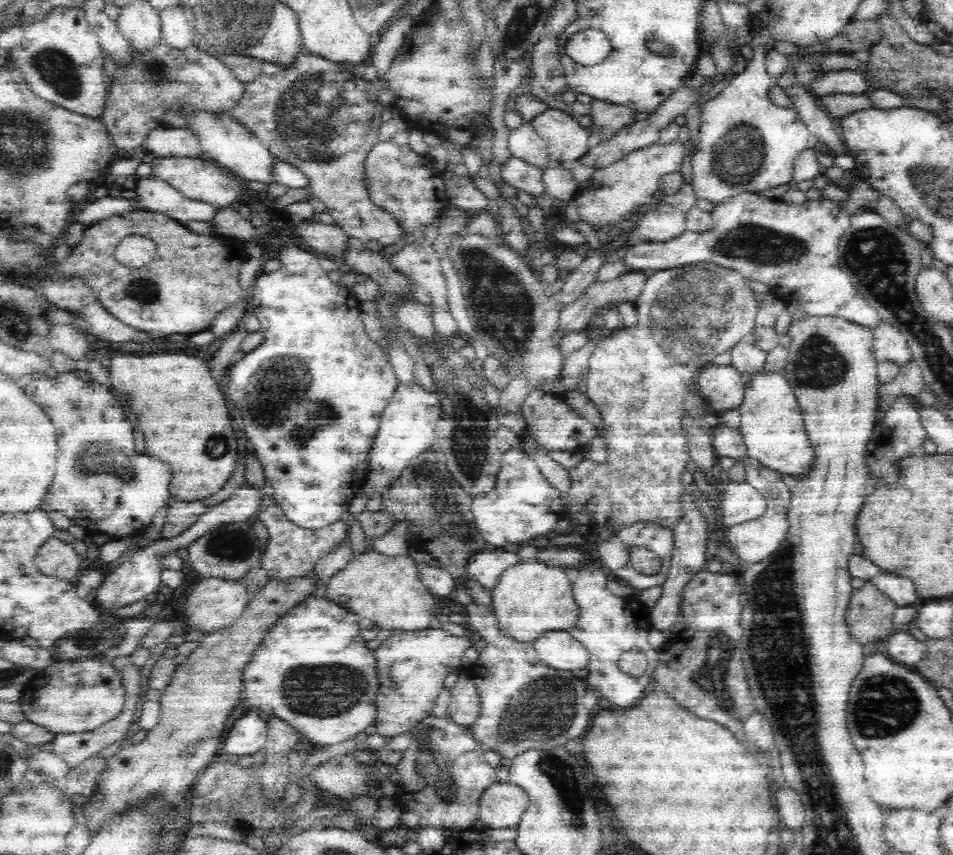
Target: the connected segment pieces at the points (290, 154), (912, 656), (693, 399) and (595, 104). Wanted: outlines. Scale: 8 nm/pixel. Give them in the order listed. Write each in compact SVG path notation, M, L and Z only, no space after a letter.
M304 50L299 52L296 61L275 76L262 74L245 83L242 100L228 111L228 117L254 133L276 160L298 168L308 178L312 194L326 206L325 212L334 218L348 238L361 244L372 241L387 247L402 240L402 229L389 212L370 201L365 184L365 158L370 148L379 142L378 132L383 124L380 120L382 104L374 95L367 99L366 91L372 89L372 83L363 78L360 68L334 63Z
M896 631L881 646L890 660L898 665L916 666L926 658L926 645L921 639L914 638L906 631Z
M712 262L710 263L698 263L696 266L694 264L690 264L687 266L679 266L673 269L666 269L663 271L653 271L648 274L646 284L643 286L642 292L640 293L640 296L635 300L636 305L636 324L632 326L632 328L624 328L620 331L616 331L614 334L607 334L606 337L604 337L600 343L596 345L596 348L592 351L592 354L589 358L589 373L586 375L587 378L587 386L588 390L586 390L585 395L590 398L592 402L594 402L596 408L598 409L598 412L600 412L602 420L604 421L604 426L602 430L602 436L603 436L603 442L606 447L606 451L608 452L608 456L605 462L603 463L595 463L594 461L590 460L583 460L581 463L579 463L574 469L569 468L569 475L571 476L572 484L569 488L568 492L566 494L562 494L566 501L570 501L570 504L572 506L576 506L576 502L589 502L596 504L596 512L594 513L592 520L598 524L598 527L603 527L604 525L610 525L612 527L612 532L610 532L610 535L615 535L620 529L623 529L624 527L630 526L631 524L636 523L654 523L655 525L660 525L662 527L666 527L668 529L673 530L677 527L675 526L676 523L679 523L679 520L682 516L682 507L681 507L681 494L684 490L684 486L680 482L680 476L682 476L682 473L687 469L692 469L691 465L691 456L689 455L689 437L686 436L685 429L682 428L682 417L685 417L685 414L688 413L688 417L692 417L694 421L700 423L703 425L703 423L700 422L700 416L702 414L707 414L709 411L708 407L706 406L706 401L701 398L701 396L696 394L696 391L694 391L694 394L690 393L693 389L697 389L697 374L705 367L710 364L712 364L714 357L718 356L718 354L722 354L723 352L729 352L731 348L734 348L735 344L738 344L740 341L744 341L748 339L748 336L752 334L752 330L754 329L754 322L756 320L756 314L758 314L758 303L755 299L754 291L750 289L750 287L746 286L746 279L743 278L742 275L739 274L739 272L733 271L732 269L724 268L722 266L718 266L717 264L714 264Z
M594 99L591 104L591 114L590 119L591 122L595 125L593 127L593 134L597 136L597 140L601 142L606 142L610 140L610 138L614 138L618 132L624 130L624 128L628 128L636 122L636 112L631 110L630 108L618 106L611 104L606 101L596 100Z

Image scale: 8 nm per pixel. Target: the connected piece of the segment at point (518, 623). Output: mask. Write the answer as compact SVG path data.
M523 561L507 568L500 576L498 585L490 590L492 607L502 633L522 642L534 644L546 631L569 631L579 618L579 607L564 567L542 561Z

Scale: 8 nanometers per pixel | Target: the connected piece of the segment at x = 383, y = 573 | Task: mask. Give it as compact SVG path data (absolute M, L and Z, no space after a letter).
M366 549L358 556L354 556L348 564L330 578L326 599L341 605L354 612L359 619L367 618L382 630L391 631L417 631L430 628L436 616L436 602L434 596L425 588L420 573L416 569L416 562L410 555L386 556L378 553L376 549Z

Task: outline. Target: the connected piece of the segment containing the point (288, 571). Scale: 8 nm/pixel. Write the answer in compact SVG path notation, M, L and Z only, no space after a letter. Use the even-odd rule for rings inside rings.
M276 505L267 506L259 511L255 519L259 519L268 530L268 540L261 551L260 566L266 569L270 580L298 580L306 576L315 568L315 564L321 556L336 548L342 541L348 539L349 526L340 519L318 530L300 528L290 522Z

